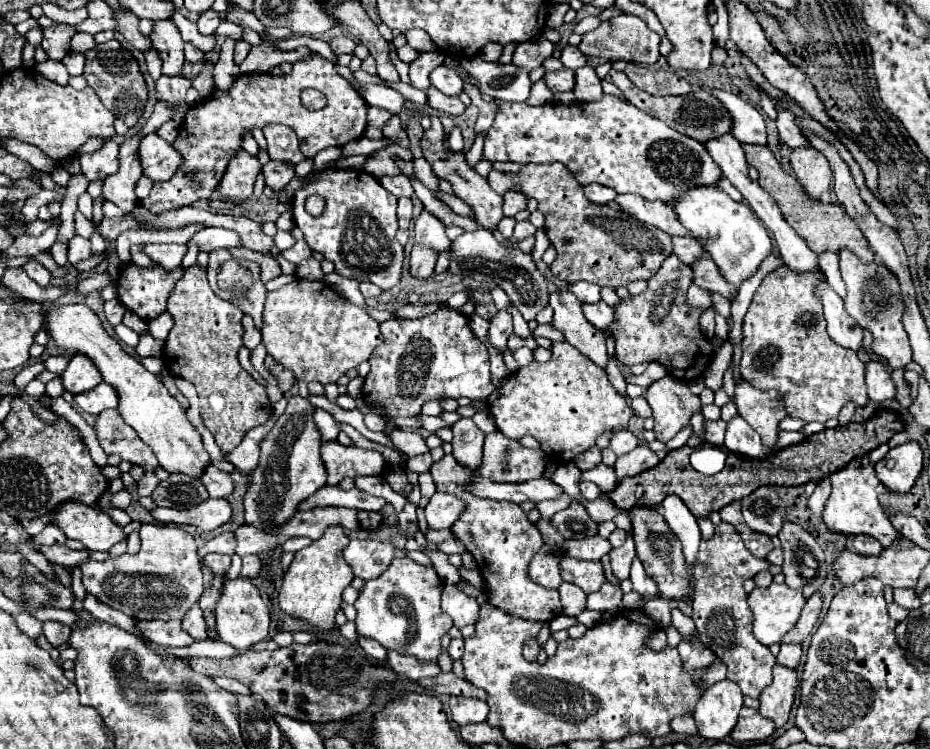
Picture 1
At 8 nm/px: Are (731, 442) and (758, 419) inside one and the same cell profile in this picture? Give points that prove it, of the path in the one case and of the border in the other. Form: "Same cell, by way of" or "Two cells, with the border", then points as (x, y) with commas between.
Two cells, with the border (738, 415), (740, 415), (747, 422), (747, 425), (750, 425), (752, 427), (752, 430), (755, 430), (759, 434), (762, 444), (769, 451)

